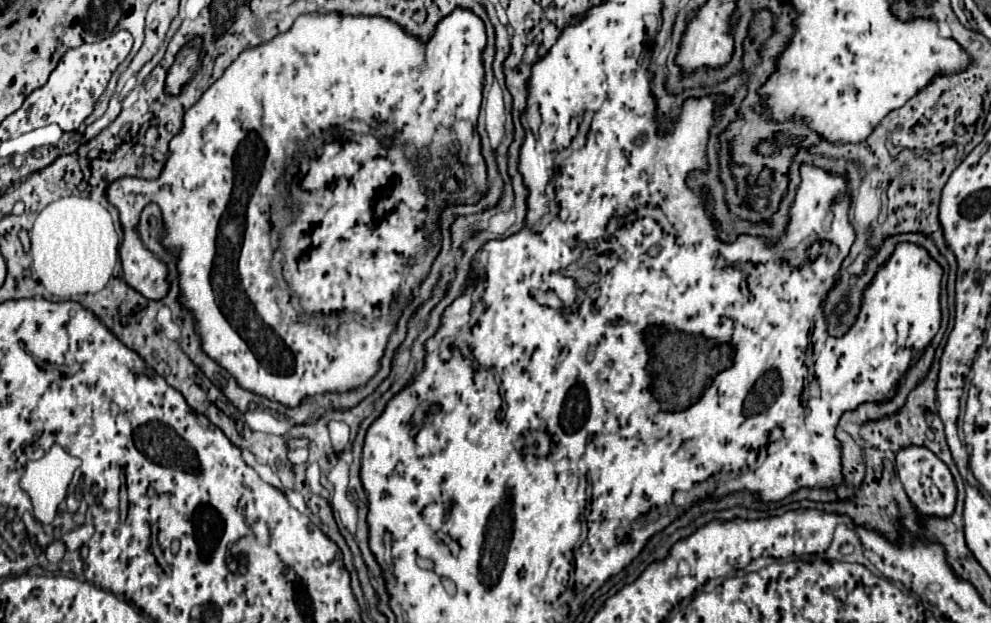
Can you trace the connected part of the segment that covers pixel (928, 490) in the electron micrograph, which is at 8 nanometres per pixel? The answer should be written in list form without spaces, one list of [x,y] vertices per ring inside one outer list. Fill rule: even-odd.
[[[906,447],[896,455],[898,477],[904,485],[908,499],[920,517],[950,517],[956,505],[956,485],[950,469],[926,447]]]

